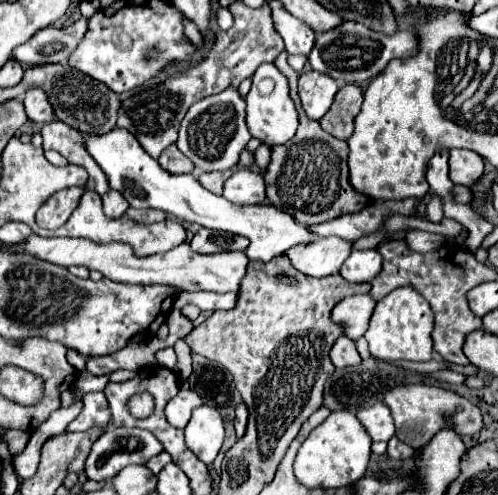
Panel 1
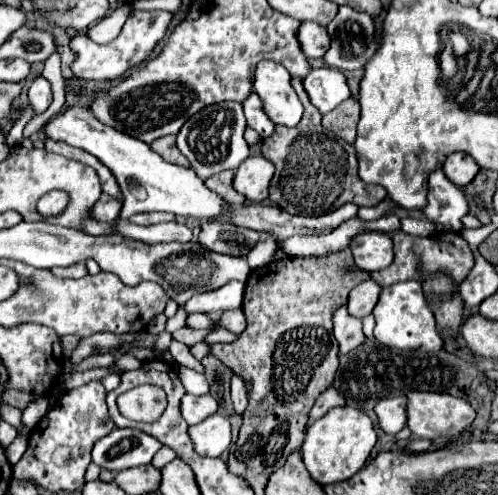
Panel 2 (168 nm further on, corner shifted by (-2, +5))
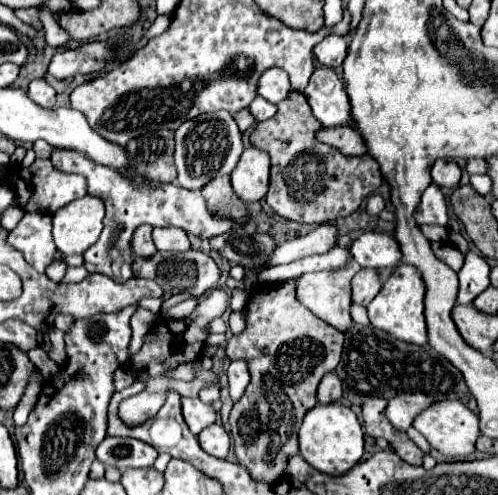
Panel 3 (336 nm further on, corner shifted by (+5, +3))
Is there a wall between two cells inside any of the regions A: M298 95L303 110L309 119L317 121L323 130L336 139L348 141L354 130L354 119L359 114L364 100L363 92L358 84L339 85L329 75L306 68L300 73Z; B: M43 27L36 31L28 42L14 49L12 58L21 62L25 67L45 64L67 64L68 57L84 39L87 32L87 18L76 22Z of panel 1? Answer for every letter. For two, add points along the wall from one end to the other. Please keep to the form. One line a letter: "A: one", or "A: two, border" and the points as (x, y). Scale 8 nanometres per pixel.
A: two, border (341, 85), (336, 91), (330, 107), (318, 122)
B: one

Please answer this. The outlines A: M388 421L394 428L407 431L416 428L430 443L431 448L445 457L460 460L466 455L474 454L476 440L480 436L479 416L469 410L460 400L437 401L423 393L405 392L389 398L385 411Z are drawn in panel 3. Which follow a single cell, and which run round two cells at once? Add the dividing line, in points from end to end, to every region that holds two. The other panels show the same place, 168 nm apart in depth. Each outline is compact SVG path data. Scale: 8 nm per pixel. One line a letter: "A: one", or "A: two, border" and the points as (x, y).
A: two, border (436, 401), (426, 407), (413, 420), (413, 426)

